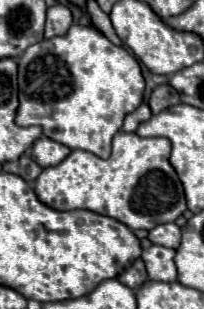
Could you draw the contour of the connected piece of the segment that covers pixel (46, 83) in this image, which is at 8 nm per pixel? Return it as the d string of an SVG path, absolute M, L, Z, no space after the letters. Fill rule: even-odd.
M72 25L66 35L34 43L18 57L20 105L16 113L16 125L38 125L52 141L58 141L70 149L90 151L102 159L110 157L112 137L120 131L124 117L142 103L142 95L144 77L140 73L138 61L124 47L110 43L94 27Z

